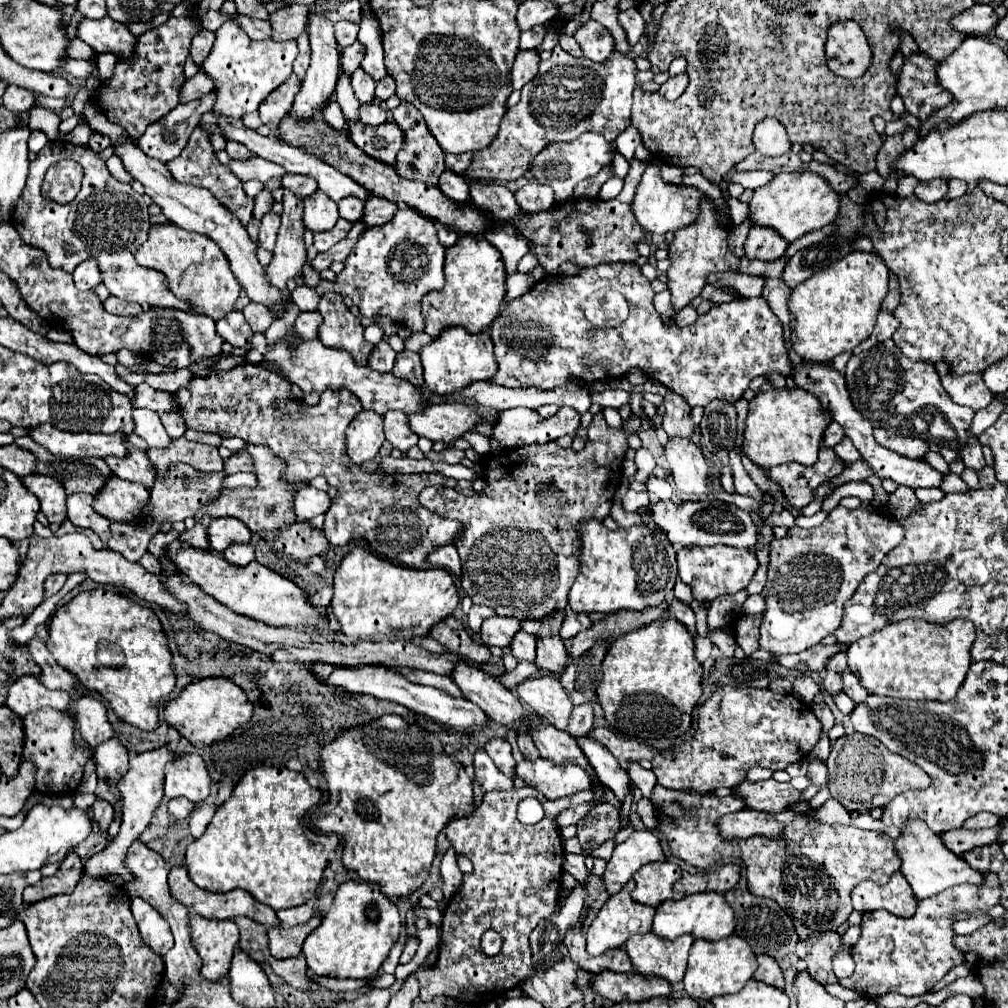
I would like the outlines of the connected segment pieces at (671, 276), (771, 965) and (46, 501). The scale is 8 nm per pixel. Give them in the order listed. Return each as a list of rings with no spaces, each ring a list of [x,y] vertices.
[[[705,198],[701,200],[701,212],[697,214],[695,224],[689,224],[685,228],[679,228],[675,232],[675,238],[669,246],[671,250],[671,268],[667,270],[667,286],[673,294],[673,308],[681,310],[687,306],[697,294],[701,294],[705,286],[705,278],[711,272],[725,272],[725,270],[737,270],[739,260],[735,256],[727,256],[727,232],[717,224],[715,204]]]
[[[759,954],[759,956],[757,956],[757,962],[759,962],[759,968],[755,970],[755,976],[753,976],[755,980],[767,982],[767,984],[771,984],[771,986],[775,986],[775,988],[783,988],[783,986],[785,986],[783,972],[781,972],[779,964],[777,964],[771,956]]]
[[[29,474],[23,478],[25,488],[33,492],[39,502],[41,502],[41,512],[47,516],[49,522],[61,524],[67,518],[65,510],[65,490],[63,484],[53,480],[51,476],[39,476],[39,474]]]

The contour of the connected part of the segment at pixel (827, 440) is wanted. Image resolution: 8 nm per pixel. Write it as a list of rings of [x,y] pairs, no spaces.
[[[831,422],[831,424],[827,426],[825,434],[823,434],[823,446],[827,446],[827,448],[833,448],[844,437],[845,434],[843,434],[843,428],[841,428],[841,426],[837,426],[835,422]]]

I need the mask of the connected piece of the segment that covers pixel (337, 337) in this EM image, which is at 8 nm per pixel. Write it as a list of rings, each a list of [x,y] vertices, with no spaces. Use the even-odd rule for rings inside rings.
[[[327,292],[319,302],[319,312],[323,316],[323,324],[319,326],[319,340],[325,346],[349,352],[355,364],[365,366],[373,344],[363,338],[363,326],[359,318],[353,316],[351,310],[343,304],[343,296]]]

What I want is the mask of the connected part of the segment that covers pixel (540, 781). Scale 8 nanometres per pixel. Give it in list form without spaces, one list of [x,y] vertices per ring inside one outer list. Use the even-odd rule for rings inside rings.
[[[545,758],[535,762],[521,760],[517,764],[517,778],[537,786],[549,800],[577,794],[581,790],[593,790],[595,780],[577,764],[553,764]]]

